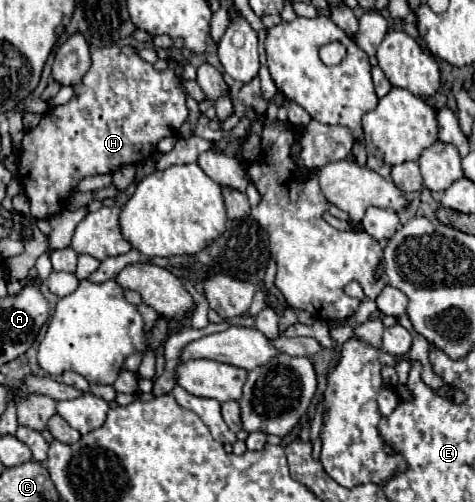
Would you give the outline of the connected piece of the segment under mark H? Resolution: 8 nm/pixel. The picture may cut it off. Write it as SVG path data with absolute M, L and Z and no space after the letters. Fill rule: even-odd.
M108 46L91 52L90 70L78 84L74 98L62 106L54 106L46 112L41 122L22 140L22 152L18 156L18 178L32 206L34 218L50 218L64 208L64 200L72 194L78 180L98 174L110 174L114 168L126 164L138 164L156 152L156 144L170 134L176 134L188 118L182 64L170 60L166 70L156 70L152 64L140 60L132 46Z

